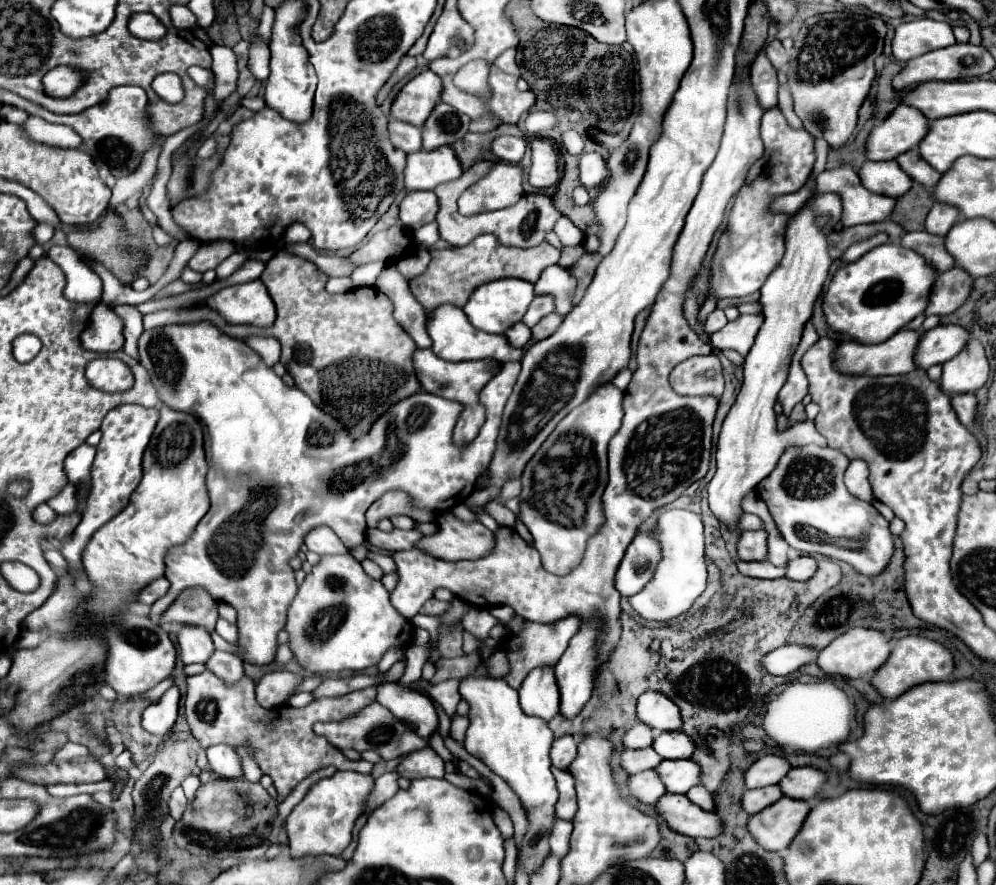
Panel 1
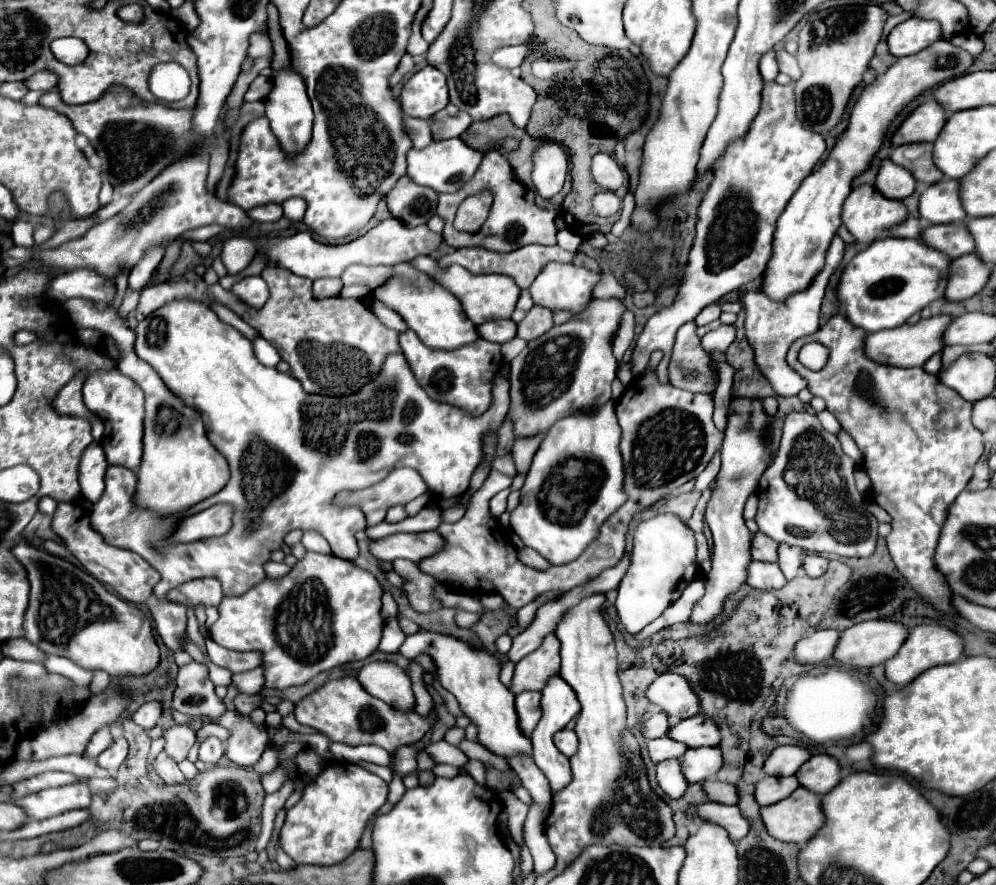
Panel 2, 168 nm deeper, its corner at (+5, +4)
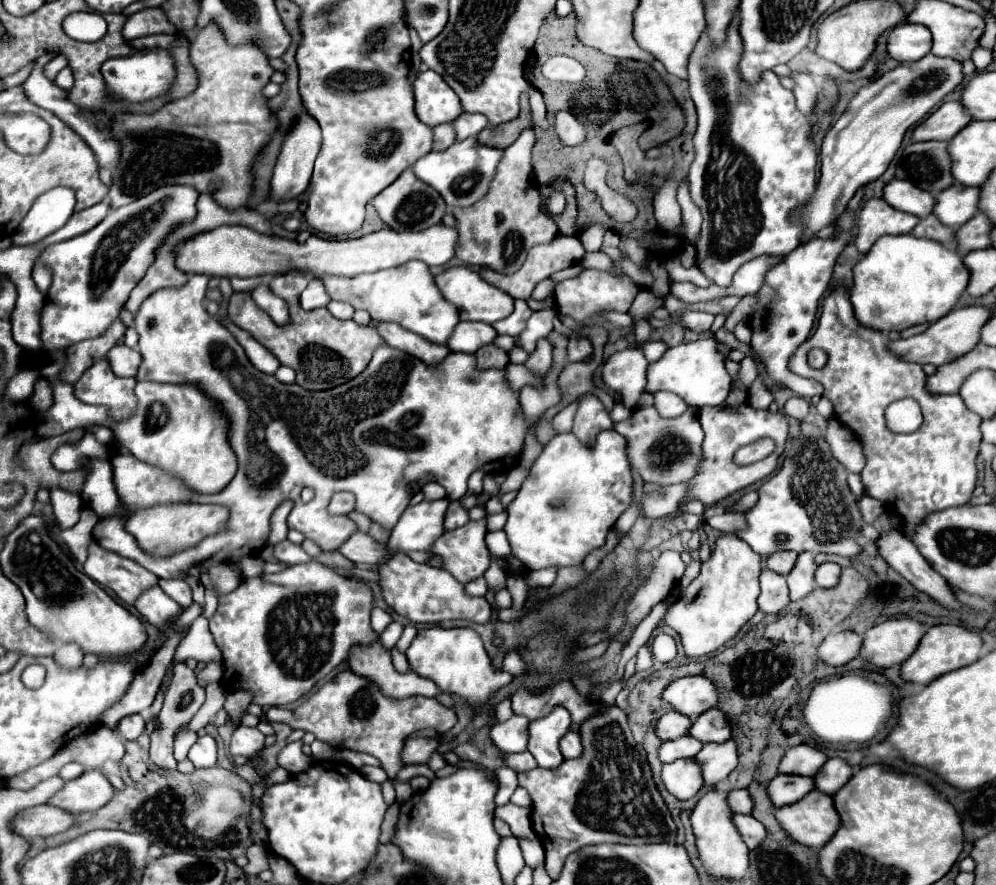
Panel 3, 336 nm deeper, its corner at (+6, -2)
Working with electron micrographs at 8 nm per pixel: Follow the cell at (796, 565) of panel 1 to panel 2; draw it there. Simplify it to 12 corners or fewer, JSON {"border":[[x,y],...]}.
{"border":[[807,555],[803,571],[809,577],[819,577],[827,569],[827,559]]}

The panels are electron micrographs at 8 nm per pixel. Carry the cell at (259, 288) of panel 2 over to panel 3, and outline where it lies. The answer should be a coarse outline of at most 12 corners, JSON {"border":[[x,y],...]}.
{"border":[[268,285],[250,295],[276,325],[288,325],[288,305]]}

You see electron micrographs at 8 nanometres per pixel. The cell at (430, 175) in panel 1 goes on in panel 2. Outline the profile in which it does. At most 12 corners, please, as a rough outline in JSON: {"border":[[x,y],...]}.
{"border":[[461,139],[409,149],[407,175],[435,191],[457,191],[483,153]]}

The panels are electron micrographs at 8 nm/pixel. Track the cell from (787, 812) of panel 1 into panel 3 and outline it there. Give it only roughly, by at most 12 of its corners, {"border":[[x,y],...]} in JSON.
{"border":[[818,789],[776,809],[792,839],[824,847],[840,827],[832,795]]}

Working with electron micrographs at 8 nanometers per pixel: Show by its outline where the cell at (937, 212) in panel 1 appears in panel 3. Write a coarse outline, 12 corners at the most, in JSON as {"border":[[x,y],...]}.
{"border":[[954,183],[936,195],[934,213],[956,229],[978,213],[980,187]]}

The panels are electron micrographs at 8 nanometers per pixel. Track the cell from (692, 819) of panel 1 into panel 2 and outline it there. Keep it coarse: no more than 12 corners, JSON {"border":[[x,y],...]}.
{"border":[[689,805],[689,819],[721,825],[731,841],[749,831],[737,805]]}

